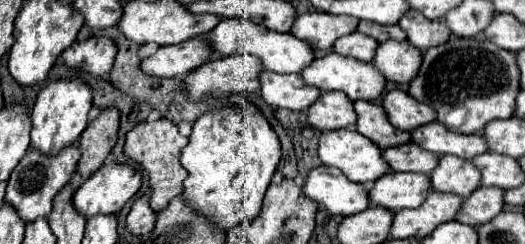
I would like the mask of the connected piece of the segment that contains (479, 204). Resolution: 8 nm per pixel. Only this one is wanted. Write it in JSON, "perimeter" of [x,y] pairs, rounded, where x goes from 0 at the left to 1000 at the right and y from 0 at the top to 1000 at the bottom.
{"perimeter":[[[914,766],[884,824],[884,848],[872,865],[869,898],[899,930],[910,930],[941,898],[956,857],[960,857],[960,775]]]}

